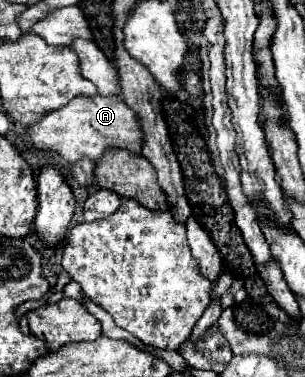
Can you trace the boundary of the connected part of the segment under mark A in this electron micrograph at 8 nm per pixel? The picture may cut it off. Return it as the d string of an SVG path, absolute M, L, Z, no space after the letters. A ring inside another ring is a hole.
M76 96L66 106L46 112L38 122L28 126L26 138L38 150L54 152L68 162L76 162L82 156L98 160L106 148L120 146L130 152L140 154L142 132L136 120L136 114L126 106L120 96Z

